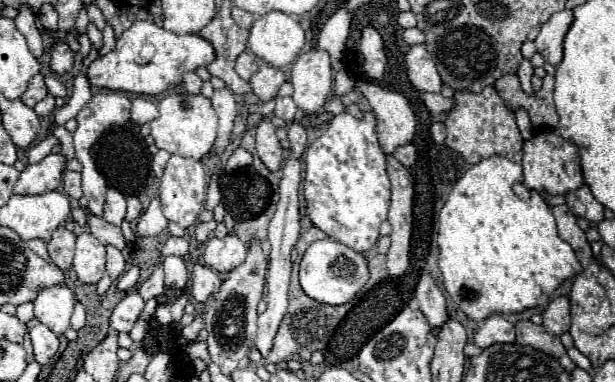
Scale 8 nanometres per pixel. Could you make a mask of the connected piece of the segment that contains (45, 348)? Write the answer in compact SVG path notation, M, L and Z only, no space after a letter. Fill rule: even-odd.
M36 323L30 327L30 339L34 345L36 361L40 365L46 365L58 351L58 335L52 333L52 329L48 329L46 325Z

